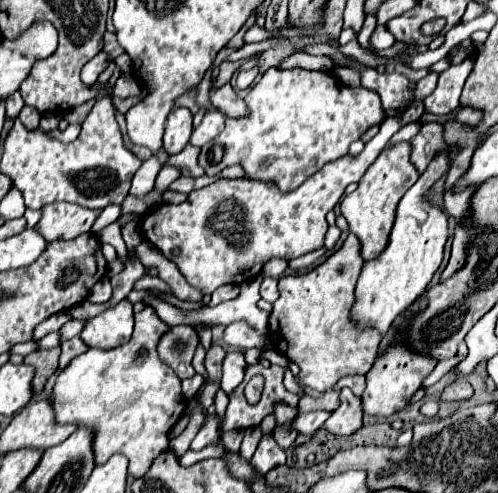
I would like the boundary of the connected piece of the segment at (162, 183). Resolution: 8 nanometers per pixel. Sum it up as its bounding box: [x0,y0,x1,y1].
[155,165,181,191]

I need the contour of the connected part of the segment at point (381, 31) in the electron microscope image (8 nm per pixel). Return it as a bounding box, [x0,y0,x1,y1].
[371,25,397,49]

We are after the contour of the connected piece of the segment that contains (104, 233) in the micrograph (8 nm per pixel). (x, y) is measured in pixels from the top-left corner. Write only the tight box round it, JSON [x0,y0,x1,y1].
[97,221,127,261]

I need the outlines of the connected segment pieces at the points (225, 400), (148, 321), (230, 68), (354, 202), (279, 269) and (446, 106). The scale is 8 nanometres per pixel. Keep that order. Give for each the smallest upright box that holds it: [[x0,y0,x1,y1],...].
[[215,389,229,435],[53,307,187,477],[215,53,260,87],[341,141,419,261],[262,259,288,278],[423,55,475,115]]

